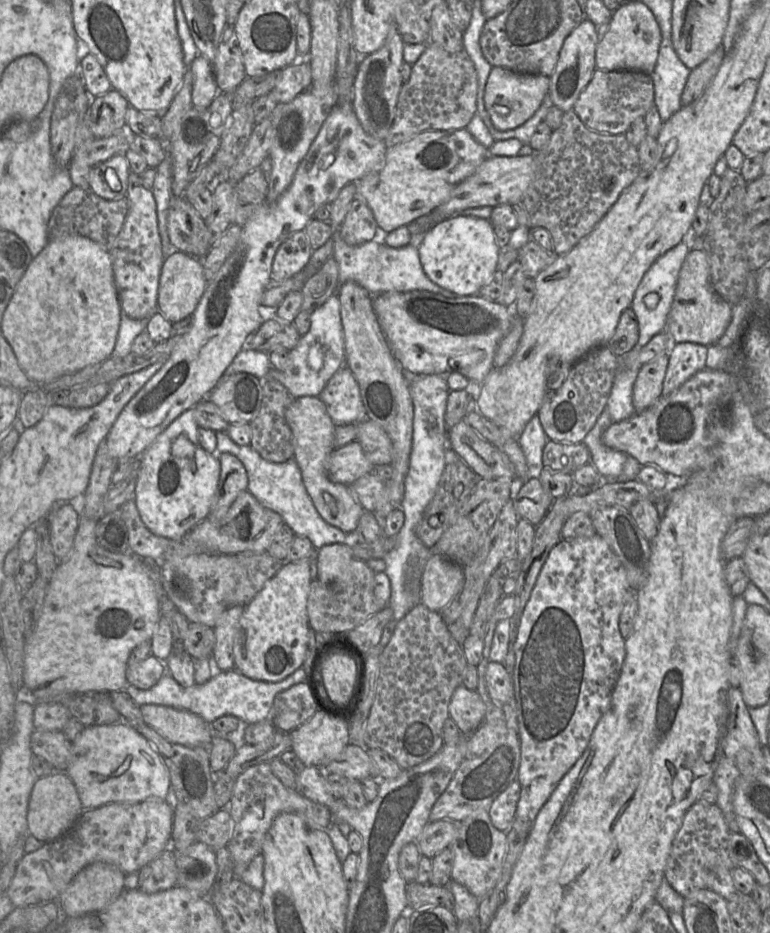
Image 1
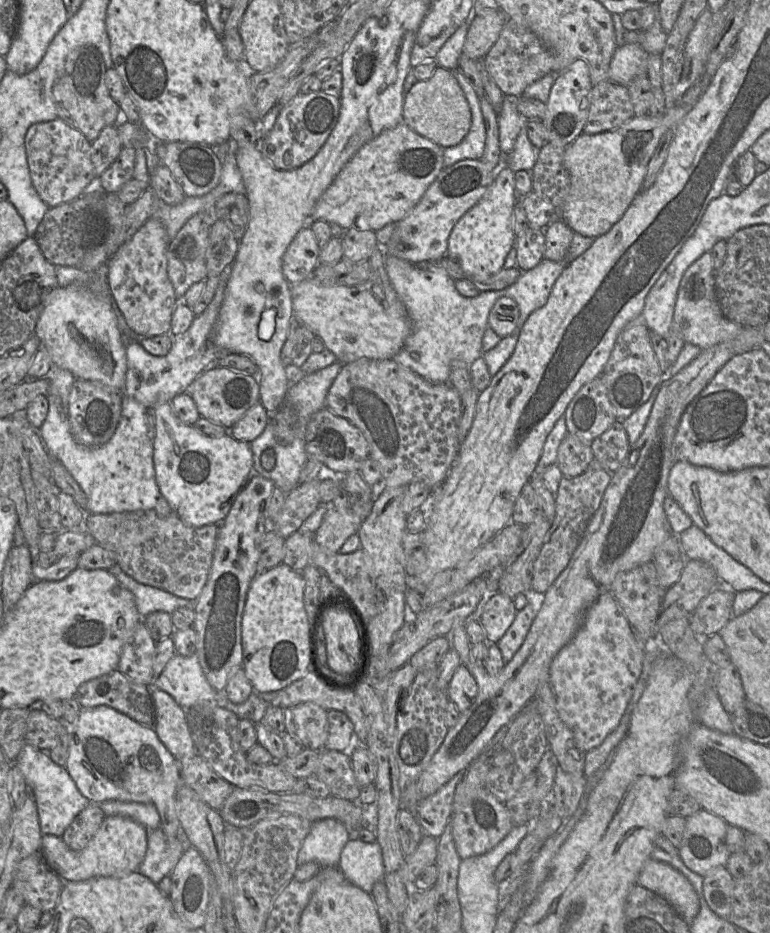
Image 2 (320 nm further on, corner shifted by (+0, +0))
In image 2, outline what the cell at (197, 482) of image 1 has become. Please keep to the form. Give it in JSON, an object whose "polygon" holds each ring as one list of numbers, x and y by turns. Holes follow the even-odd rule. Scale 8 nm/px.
{"polygon":[[161,403,154,410,153,464,161,494,173,514,187,525,219,525,254,472,249,443,236,440,231,435,209,437,202,434,194,425,181,422,174,414,171,403]]}

